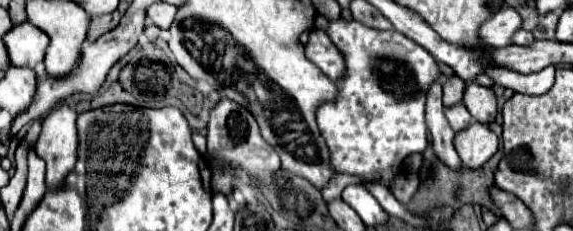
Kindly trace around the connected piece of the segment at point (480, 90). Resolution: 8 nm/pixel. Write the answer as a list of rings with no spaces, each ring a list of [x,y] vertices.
[[[475,82],[467,84],[467,92],[463,96],[463,104],[471,112],[471,116],[481,124],[495,122],[497,116],[497,100],[491,88],[479,86]]]

